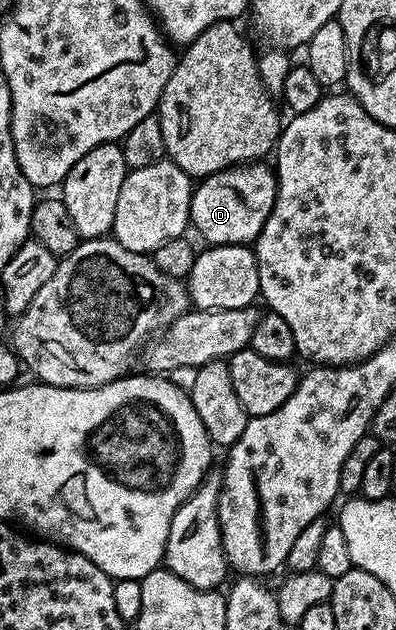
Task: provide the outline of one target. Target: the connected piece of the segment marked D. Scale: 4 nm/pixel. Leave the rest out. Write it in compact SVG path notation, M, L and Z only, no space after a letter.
M254 161L236 167L229 167L225 171L216 171L213 175L204 176L194 186L189 210L189 222L192 230L198 231L206 240L206 244L215 247L227 245L249 245L259 237L263 225L267 225L267 217L271 217L271 209L275 205L277 196L277 177L268 162Z

